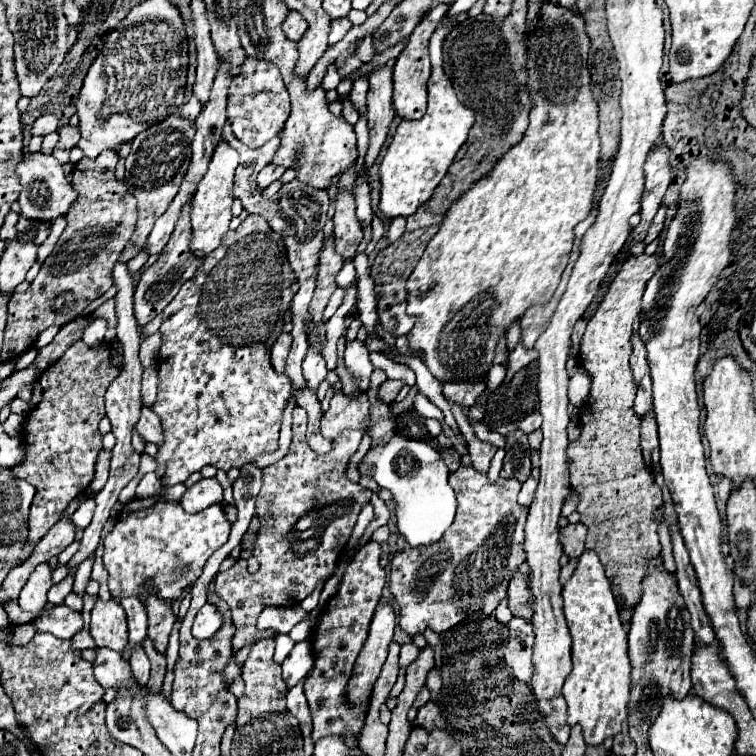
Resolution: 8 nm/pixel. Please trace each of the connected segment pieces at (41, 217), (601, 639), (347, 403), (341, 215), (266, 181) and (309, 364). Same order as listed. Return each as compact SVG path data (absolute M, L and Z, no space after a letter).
M25 154L19 168L19 178L21 178L21 186L23 192L19 196L19 204L21 204L21 214L29 220L39 220L39 222L53 222L59 216L67 216L73 202L77 200L77 192L73 190L73 186L69 184L69 180L65 178L63 166L53 158L53 156L45 156L45 154Z
M583 552L579 558L577 570L573 572L571 580L563 586L563 614L569 626L569 634L573 640L573 670L565 680L563 686L563 698L567 702L567 714L569 714L569 726L579 724L583 728L585 742L589 746L603 744L605 738L615 736L621 732L621 722L627 718L627 696L629 696L629 684L631 684L631 660L627 652L627 632L619 620L617 614L617 602L611 594L611 584L605 576L603 564L595 556L595 552Z
M341 390L331 398L329 410L321 418L321 434L329 440L335 440L347 428L365 428L369 420L369 400L367 394L351 400Z
M339 190L335 212L335 250L343 258L353 258L357 246L363 240L363 228L355 216L355 200L349 192Z
M275 164L265 166L265 168L259 172L259 176L257 176L257 188L259 188L259 190L265 190L269 184L273 184L275 180L279 180L279 178L283 176L283 172L285 172L285 168L279 168L279 166L275 166Z
M307 352L305 360L303 360L303 376L305 376L305 382L307 382L307 388L317 392L319 384L327 378L327 366L325 366L325 360L321 354L317 352Z

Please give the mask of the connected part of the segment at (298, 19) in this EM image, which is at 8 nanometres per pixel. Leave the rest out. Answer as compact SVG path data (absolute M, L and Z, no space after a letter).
M291 10L291 16L287 16L287 20L285 20L283 28L285 28L285 34L289 36L289 40L299 42L299 40L303 38L303 34L307 32L309 24L307 24L307 20L305 20L299 12Z

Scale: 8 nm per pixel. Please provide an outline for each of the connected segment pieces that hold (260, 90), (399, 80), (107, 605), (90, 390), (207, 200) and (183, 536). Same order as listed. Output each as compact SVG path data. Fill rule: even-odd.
M247 58L241 76L231 82L227 98L227 116L231 120L235 136L253 150L261 148L267 140L279 136L289 118L289 94L283 84L283 78L279 76L279 70L269 62Z
M435 6L427 12L427 16L415 26L407 48L401 52L397 58L397 64L393 68L393 110L399 118L403 120L419 120L423 112L427 110L427 80L431 74L431 64L429 64L429 38L433 36L435 28L439 26L441 18L447 14L449 6Z
M97 600L91 610L91 636L99 648L105 646L123 652L127 646L127 618L123 606L115 600Z
M77 340L57 364L47 368L39 378L43 398L37 408L27 414L27 432L23 436L27 460L13 468L17 478L27 480L37 490L29 512L29 536L21 560L27 560L33 554L37 542L61 518L65 506L91 484L97 454L103 448L99 422L105 416L105 390L119 372L119 366L111 362L109 342L87 346L83 340Z
M219 142L219 146L215 148L215 154L211 158L209 170L203 176L203 180L199 182L199 188L197 188L197 192L193 196L193 202L191 202L193 236L191 236L189 248L191 248L193 256L207 256L215 246L219 246L219 240L229 230L229 222L233 218L233 214L231 214L233 174L235 174L237 166L239 166L239 154L229 144Z
M161 496L145 500L135 498L127 502L115 528L105 536L103 564L109 572L111 594L115 598L137 596L143 602L149 594L155 594L165 602L179 600L183 592L201 576L207 558L227 542L229 532L231 524L227 522L221 504L189 514L179 502L171 502ZM107 556L113 560L107 560ZM147 580L151 580L153 590L145 588Z

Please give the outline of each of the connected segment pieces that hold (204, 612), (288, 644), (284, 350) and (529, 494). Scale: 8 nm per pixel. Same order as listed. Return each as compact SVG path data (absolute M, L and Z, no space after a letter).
M205 604L197 616L195 616L195 624L193 624L193 636L197 640L211 640L219 628L223 626L223 616L217 610L217 606L213 604Z
M279 634L277 638L275 638L275 642L277 642L277 648L275 648L275 660L281 664L287 656L289 656L289 652L293 650L293 646L295 646L295 642L287 636L287 634Z
M283 332L283 334L279 336L279 340L275 342L273 350L271 350L271 362L273 362L273 368L275 368L279 374L285 370L285 360L287 360L289 348L291 348L291 336Z
M533 468L531 474L529 474L529 478L527 478L527 482L523 484L523 488L521 488L521 492L519 492L519 504L521 504L523 508L529 508L529 506L531 506L531 502L533 502L533 498L535 498L537 484L539 484L539 470Z

